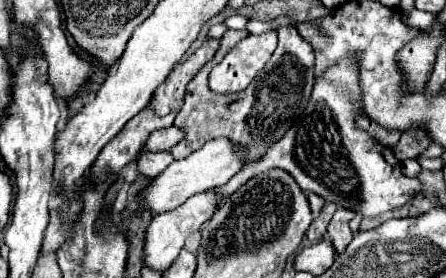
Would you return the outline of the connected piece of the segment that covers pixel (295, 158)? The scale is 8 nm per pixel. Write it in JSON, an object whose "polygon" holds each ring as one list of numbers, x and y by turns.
{"polygon":[[358,56,346,57,329,68,323,80,315,84,303,114,293,122,287,134,269,148,263,160,245,166,227,184,209,192,221,192,221,196,229,198,229,194,251,176,269,168,283,168,297,180,303,192,313,192,325,198,325,202,333,202,341,208,353,208,355,214,367,218,397,210,411,202,423,190,421,180,401,174,401,162,395,154,387,146,375,142,365,130,355,128,353,120,361,114,358,81]]}

